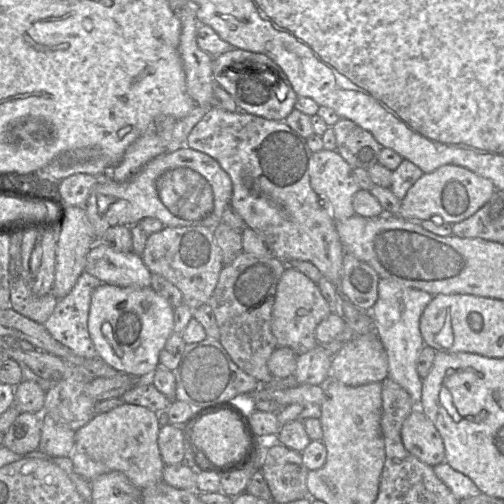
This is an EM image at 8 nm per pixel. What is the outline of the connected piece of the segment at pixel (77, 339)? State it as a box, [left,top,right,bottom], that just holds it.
[44,271,102,358]

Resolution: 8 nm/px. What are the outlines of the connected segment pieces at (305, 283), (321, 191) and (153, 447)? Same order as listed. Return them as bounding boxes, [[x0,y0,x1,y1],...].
[[272,266,332,355],[310,149,361,221],[70,403,165,489]]

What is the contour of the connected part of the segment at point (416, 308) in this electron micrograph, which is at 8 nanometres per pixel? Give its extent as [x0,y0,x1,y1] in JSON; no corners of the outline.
[370,279,433,405]

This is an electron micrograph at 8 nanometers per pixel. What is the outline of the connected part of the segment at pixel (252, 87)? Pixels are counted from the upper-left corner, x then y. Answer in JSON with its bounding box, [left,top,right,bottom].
[212,48,297,121]

